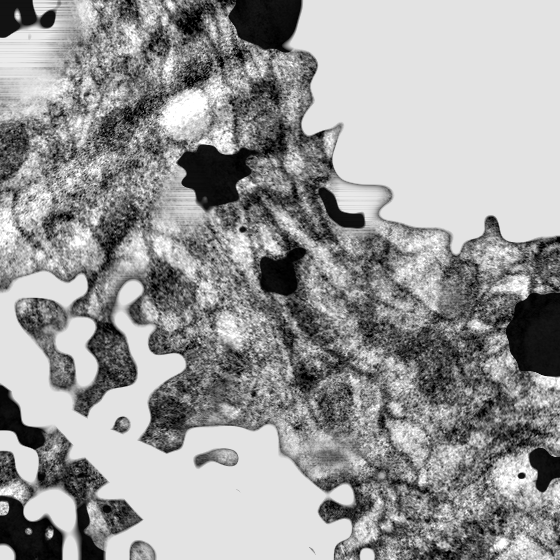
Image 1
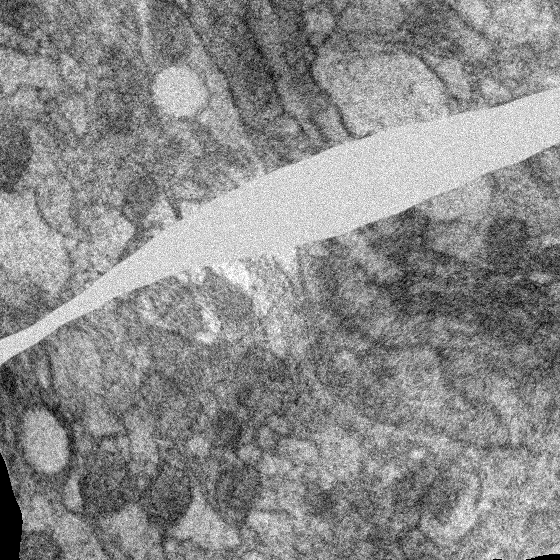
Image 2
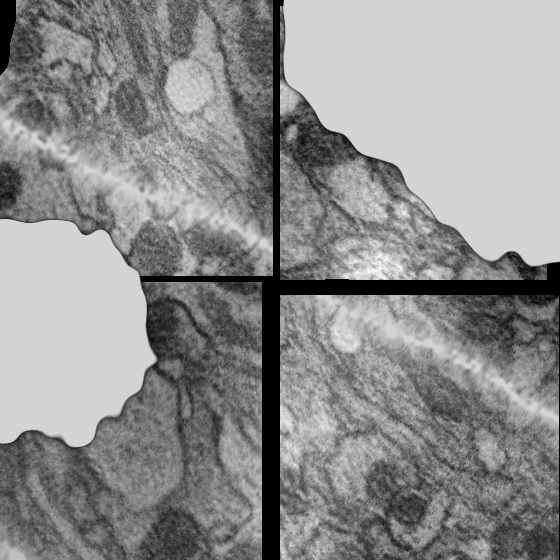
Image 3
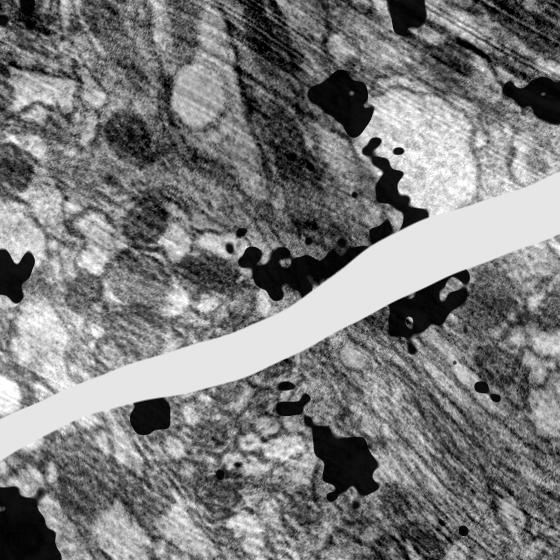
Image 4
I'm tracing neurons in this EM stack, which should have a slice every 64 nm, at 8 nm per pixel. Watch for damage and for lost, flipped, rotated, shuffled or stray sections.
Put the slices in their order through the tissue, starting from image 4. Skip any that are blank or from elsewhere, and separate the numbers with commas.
4, 3, 2, 1

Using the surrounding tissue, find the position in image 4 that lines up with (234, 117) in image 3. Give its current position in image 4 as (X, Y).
(250, 127)

